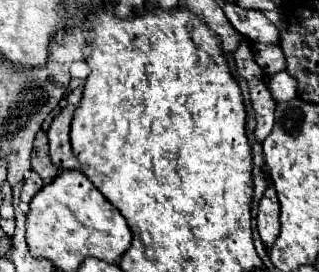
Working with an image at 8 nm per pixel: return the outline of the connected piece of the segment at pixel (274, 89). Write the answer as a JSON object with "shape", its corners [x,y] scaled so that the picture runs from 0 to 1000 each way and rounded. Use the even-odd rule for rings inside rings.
{"shape":[[[900,265],[837,287],[837,316],[843,316],[837,331],[843,331],[843,346],[856,346],[862,375],[900,375],[900,368],[925,360],[925,294]]]}

